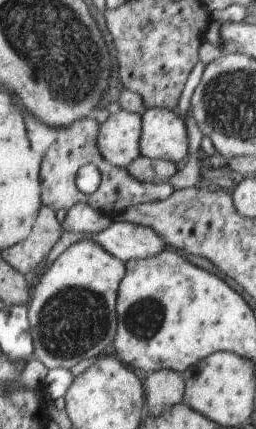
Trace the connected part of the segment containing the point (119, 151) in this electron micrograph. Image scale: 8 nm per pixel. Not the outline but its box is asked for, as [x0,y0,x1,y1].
[97,108,141,168]

